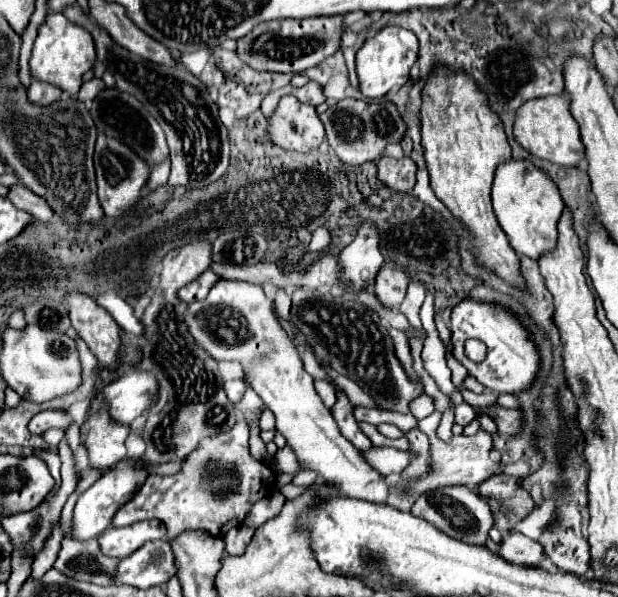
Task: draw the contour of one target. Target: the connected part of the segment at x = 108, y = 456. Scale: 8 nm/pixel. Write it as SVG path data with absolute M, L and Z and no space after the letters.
M107 408L87 414L85 424L89 426L89 432L83 438L83 444L87 448L91 468L107 470L127 456L125 440L131 434L129 424L115 424Z

